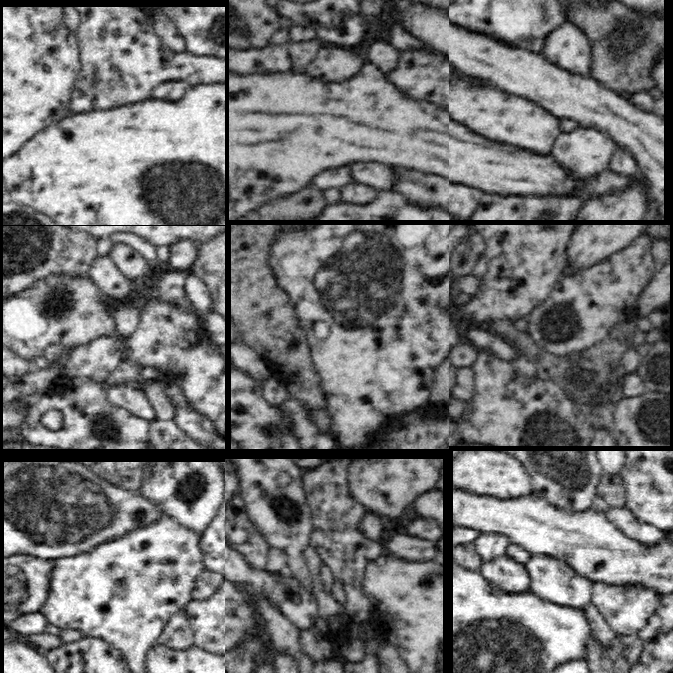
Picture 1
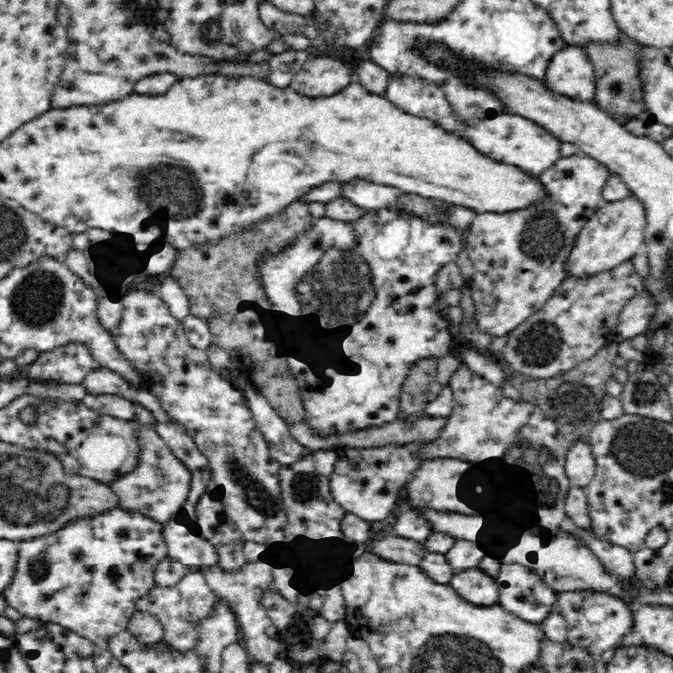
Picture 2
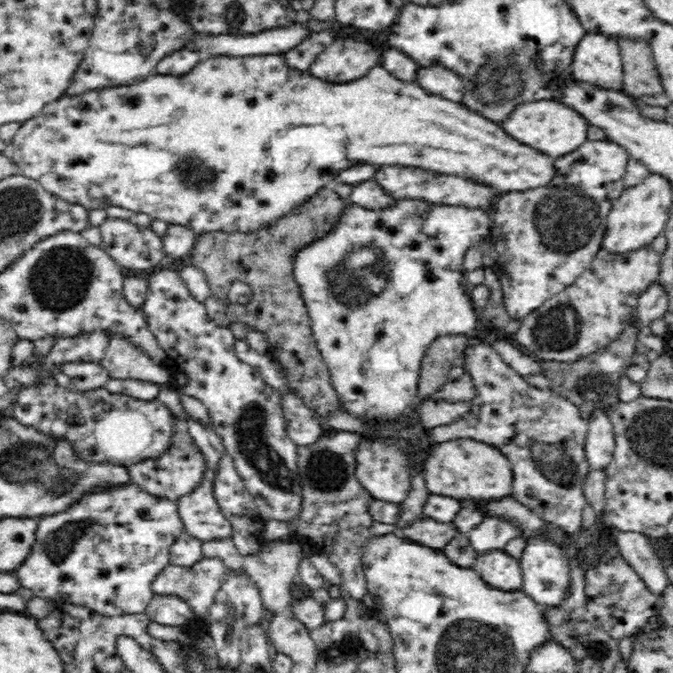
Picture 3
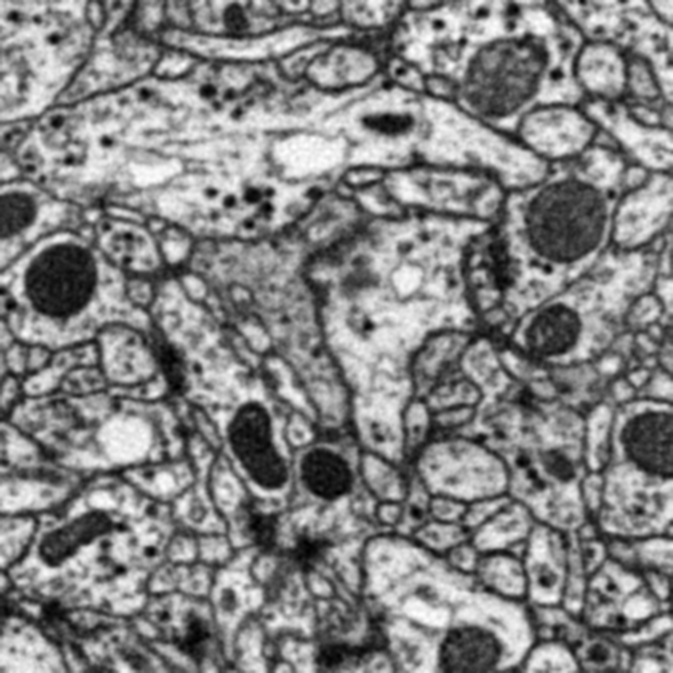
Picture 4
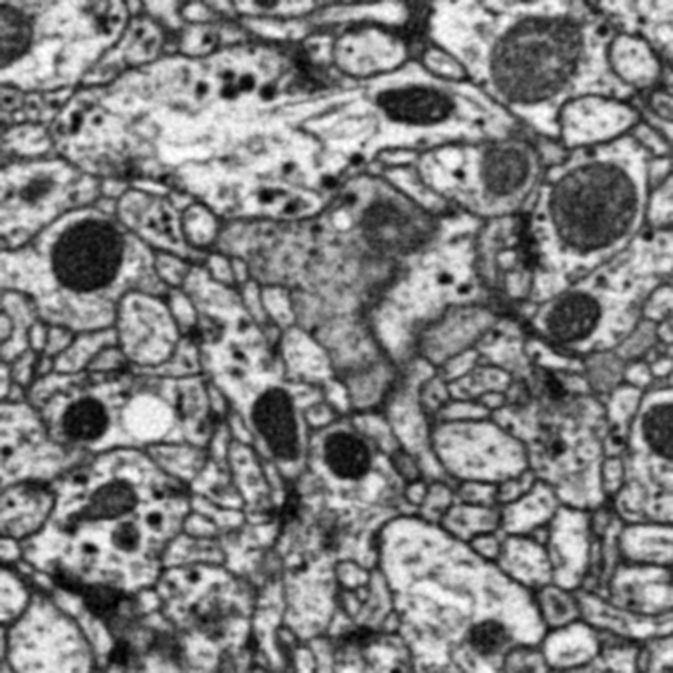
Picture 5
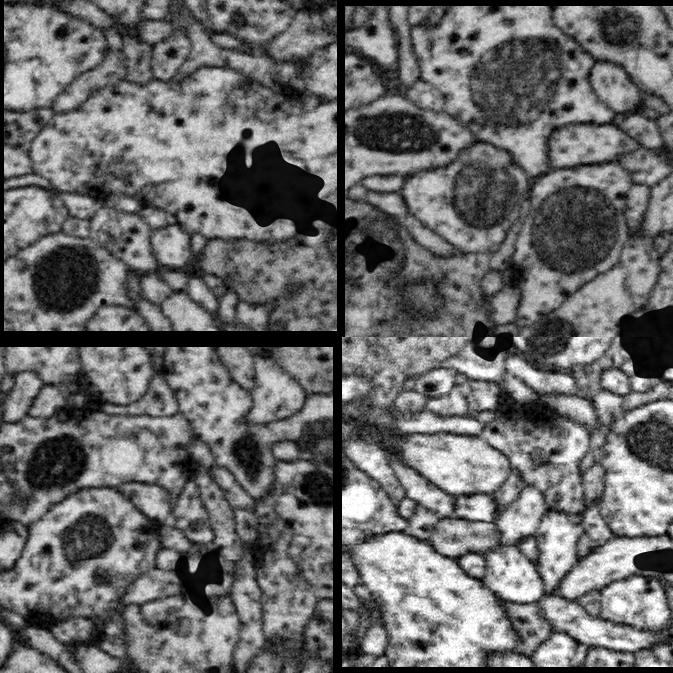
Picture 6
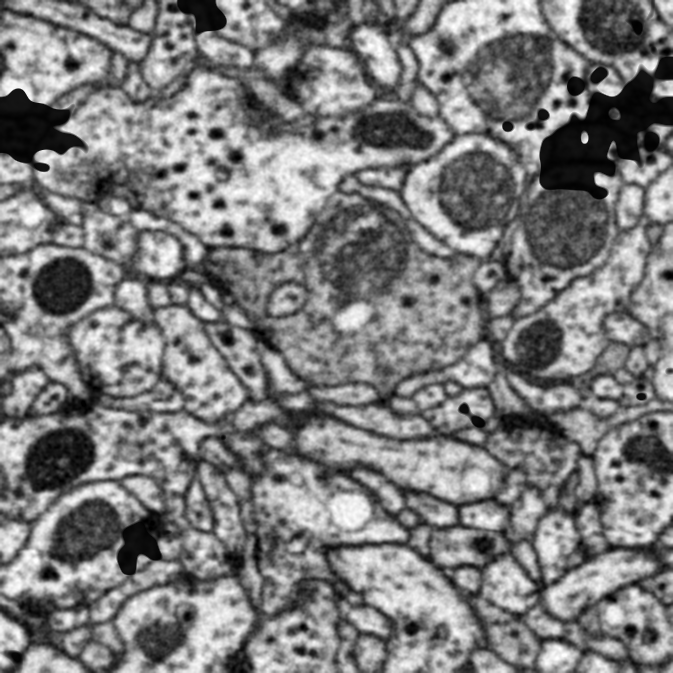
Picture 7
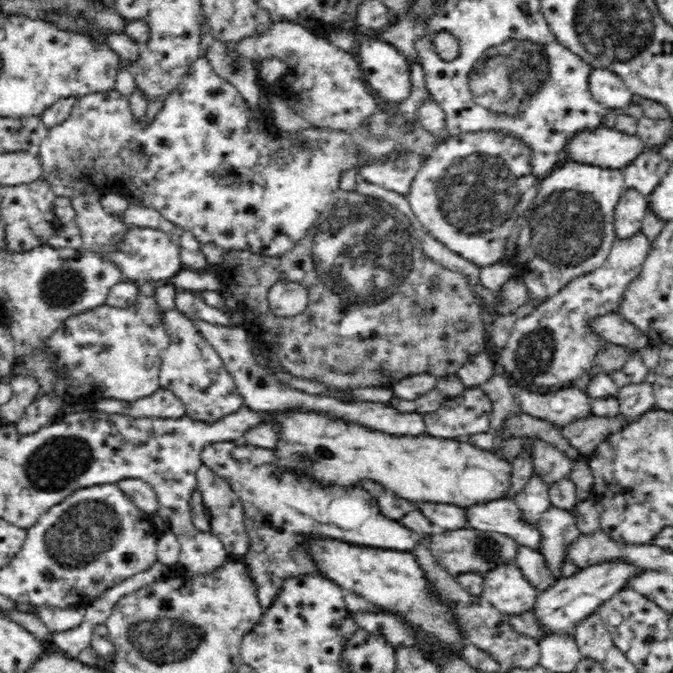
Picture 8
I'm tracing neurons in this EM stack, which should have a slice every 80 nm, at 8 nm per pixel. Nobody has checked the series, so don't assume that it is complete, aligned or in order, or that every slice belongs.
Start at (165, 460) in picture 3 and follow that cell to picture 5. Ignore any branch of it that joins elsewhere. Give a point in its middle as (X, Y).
(185, 461)

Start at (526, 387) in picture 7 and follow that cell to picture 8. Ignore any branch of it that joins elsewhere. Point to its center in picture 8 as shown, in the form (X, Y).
(561, 408)

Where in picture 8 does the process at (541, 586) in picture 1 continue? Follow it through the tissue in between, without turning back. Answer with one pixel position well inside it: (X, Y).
(558, 530)

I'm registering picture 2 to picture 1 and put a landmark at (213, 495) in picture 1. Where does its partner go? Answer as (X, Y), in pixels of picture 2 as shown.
(184, 484)

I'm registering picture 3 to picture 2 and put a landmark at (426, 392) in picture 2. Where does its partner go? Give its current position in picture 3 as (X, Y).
(448, 372)

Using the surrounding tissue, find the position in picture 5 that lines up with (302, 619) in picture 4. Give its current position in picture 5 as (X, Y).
(321, 597)

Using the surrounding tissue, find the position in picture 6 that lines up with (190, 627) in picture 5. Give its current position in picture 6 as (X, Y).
(168, 662)

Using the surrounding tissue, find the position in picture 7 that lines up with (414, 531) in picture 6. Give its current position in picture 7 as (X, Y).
(409, 538)

